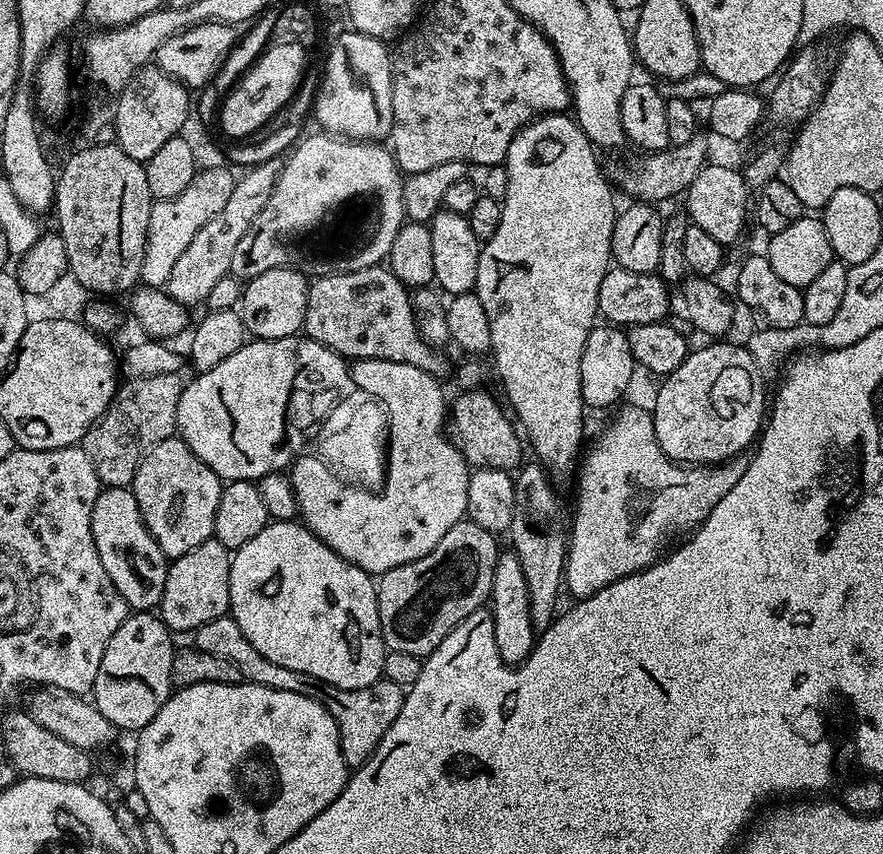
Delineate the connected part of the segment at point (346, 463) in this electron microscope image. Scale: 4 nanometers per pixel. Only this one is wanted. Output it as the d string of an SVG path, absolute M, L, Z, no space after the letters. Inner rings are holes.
M353 389L341 397L333 410L338 410L338 418L342 422L344 442L338 442L338 471L349 483L356 483L369 488L381 487L386 480L388 416L375 397L360 389ZM344 444L344 450L342 450Z

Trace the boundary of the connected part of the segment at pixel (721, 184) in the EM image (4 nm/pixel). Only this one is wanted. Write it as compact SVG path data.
M705 163L704 168L698 170L694 182L690 182L686 193L686 215L691 223L706 230L710 238L714 238L719 244L730 246L730 243L743 234L744 223L750 220L750 185L739 167L712 163Z

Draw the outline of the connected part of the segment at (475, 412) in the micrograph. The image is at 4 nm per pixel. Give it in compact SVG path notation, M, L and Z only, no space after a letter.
M480 388L474 389L473 392L462 393L453 404L451 401L446 412L446 432L452 447L461 452L469 465L476 468L512 470L521 463L521 437L518 435L517 425L510 419L505 405L501 401L500 404L490 393L483 392Z

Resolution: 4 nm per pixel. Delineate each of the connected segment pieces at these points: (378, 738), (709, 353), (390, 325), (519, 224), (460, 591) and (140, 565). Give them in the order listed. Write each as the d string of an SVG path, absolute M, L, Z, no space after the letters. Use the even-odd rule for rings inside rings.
M225 614L214 618L214 622L206 622L206 626L196 629L194 639L196 639L194 640L195 647L206 650L206 654L218 654L218 658L226 658L226 662L234 662L234 666L238 666L241 681L258 686L270 686L270 690L290 690L294 694L314 698L319 704L326 706L326 710L334 718L340 731L342 758L348 764L349 769L360 768L368 761L368 755L375 750L378 742L382 742L386 730L390 730L394 718L398 718L398 710L402 710L402 702L406 695L405 689L399 688L397 684L389 680L381 678L362 690L342 690L338 686L324 684L310 674L302 674L298 670L286 670L286 666L278 666L278 662L270 662L270 658L258 654L258 650L250 646L250 641L246 639L246 634L242 634L242 626L238 626L235 615Z
M708 342L705 348L700 348L697 352L696 349L689 351L682 366L663 377L661 384L664 385L656 392L656 405L651 405L650 408L658 446L662 446L670 459L685 466L722 464L725 460L741 455L753 447L766 420L765 377L760 367L748 353L747 347L720 343L724 342Z
M384 266L315 277L308 285L302 332L349 361L378 358L406 362L443 377L444 360L420 335L409 289Z
M545 114L545 115L543 115L543 116L538 116L538 117L535 117L535 118L533 118L533 119L531 119L531 120L529 120L529 121L528 121L528 123L527 123L527 124L525 124L525 125L524 125L524 127L523 127L523 128L521 128L521 129L520 129L520 131L519 131L519 132L517 132L517 133L516 133L516 137L515 137L515 138L513 138L513 139L512 139L512 141L511 141L511 142L510 142L510 146L509 146L509 147L508 147L508 154L507 154L507 157L506 157L506 167L507 167L507 169L508 169L508 185L507 185L507 186L506 186L506 198L505 198L505 199L504 199L504 200L503 200L503 201L502 201L502 203L501 203L501 205L500 205L500 221L499 221L499 222L498 222L498 230L494 230L494 234L493 234L493 235L492 235L492 236L491 236L491 238L489 238L489 239L488 239L488 240L485 240L485 241L483 241L483 244L482 244L482 247L481 247L481 249L480 249L480 257L479 257L479 258L478 258L478 274L477 274L477 275L476 275L476 282L475 282L475 285L474 285L474 291L475 291L475 294L476 294L476 297L477 297L477 298L478 298L478 302L482 302L482 306L483 306L483 307L484 307L484 308L485 308L485 309L486 309L486 318L490 318L490 342L491 342L491 343L492 343L492 346L491 346L491 349L490 349L490 356L493 356L493 358L494 358L494 359L496 359L496 372L497 372L497 374L498 374L498 375L500 375L500 380L501 380L501 382L502 382L502 383L504 383L504 392L505 392L505 394L506 394L506 395L508 395L508 400L507 400L507 399L506 399L506 404L507 404L507 407L508 407L508 408L509 408L509 409L511 409L511 411L512 411L512 412L513 412L513 413L514 413L514 416L515 416L515 412L514 412L514 411L516 411L516 416L517 416L517 417L516 417L516 416L515 416L515 419L516 419L516 420L517 420L517 421L518 421L518 424L519 424L519 427L520 427L520 428L521 428L521 429L522 429L522 432L523 432L523 435L524 435L524 436L525 436L525 437L526 437L526 440L527 440L527 436L526 436L526 435L528 435L528 440L529 440L529 442L530 442L530 443L532 443L532 448L533 448L533 450L534 450L534 451L536 451L536 456L537 456L537 457L536 457L536 456L535 456L535 459L536 459L536 460L537 460L537 461L539 461L539 463L540 463L540 464L541 464L541 465L543 465L543 467L544 467L544 468L545 468L545 469L546 469L546 471L547 471L547 473L548 473L548 475L549 475L549 477L552 477L552 478L557 478L557 477L556 477L556 476L568 476L568 475L570 475L570 474L571 474L571 472L572 472L572 471L573 471L573 472L572 472L572 475L573 475L573 473L575 473L575 472L576 472L576 471L577 471L577 468L578 468L578 461L579 461L579 460L580 460L580 459L581 459L581 456L582 456L582 448L581 448L581 452L580 452L580 442L581 442L581 441L582 441L582 440L583 440L583 438L584 438L584 412L585 412L585 413L586 413L586 405L585 405L585 402L584 402L584 399L583 399L583 398L582 398L582 350L583 350L583 349L584 349L584 347L585 347L585 346L586 346L586 338L587 338L587 337L588 337L588 335L589 335L589 334L590 334L590 330L591 330L591 329L592 329L592 328L593 328L593 326L594 326L594 321L595 321L595 320L592 320L592 319L594 319L594 318L595 318L595 319L597 319L597 316L598 316L598 286L602 286L602 278L603 278L603 277L604 277L604 276L605 276L605 274L607 274L607 273L608 273L608 269L609 269L609 267L610 267L610 261L611 261L611 260L612 260L612 235L613 235L613 234L614 234L614 226L615 226L615 225L616 225L616 218L617 218L617 215L618 215L618 207L617 207L617 208L616 208L616 200L615 200L615 198L614 198L614 197L612 197L612 188L613 188L613 185L612 185L612 184L611 184L611 183L610 183L610 180L609 180L609 184L610 184L610 185L608 185L608 180L607 180L607 178L606 178L606 177L604 177L604 172L603 172L603 170L602 170L602 169L600 169L600 164L599 164L599 162L598 162L598 161L596 161L596 155L598 155L598 152L597 152L597 149L596 149L596 148L595 148L595 147L594 147L594 145L593 145L593 143L592 143L592 141L591 141L591 140L589 140L589 138L588 138L588 135L587 135L587 134L586 134L586 133L585 133L585 132L583 132L583 131L582 131L582 129L581 129L581 128L580 128L580 125L579 125L579 124L577 124L577 123L576 123L576 121L575 121L575 119L573 119L573 117L572 117L572 116L571 116L571 115L568 115L568 114Z
M465 518L450 526L446 534L442 534L442 542L438 542L438 546L430 550L430 554L414 562L406 562L402 566L394 566L388 572L379 573L376 580L376 597L385 649L390 652L403 650L406 654L427 658L439 646L442 638L446 638L446 634L450 634L450 630L454 630L454 626L462 622L462 618L485 607L492 594L496 560L501 554L501 549L496 548L496 540L497 537L493 533L482 530L482 526Z
M131 487L104 488L101 491L100 497L94 502L92 511L92 533L94 534L94 546L98 550L98 558L102 558L102 567L106 569L106 574L110 574L110 582L114 582L118 594L122 594L129 609L137 612L155 609L159 605L162 590L166 586L166 574L170 560L150 534L150 530L138 510L138 502L134 498Z

